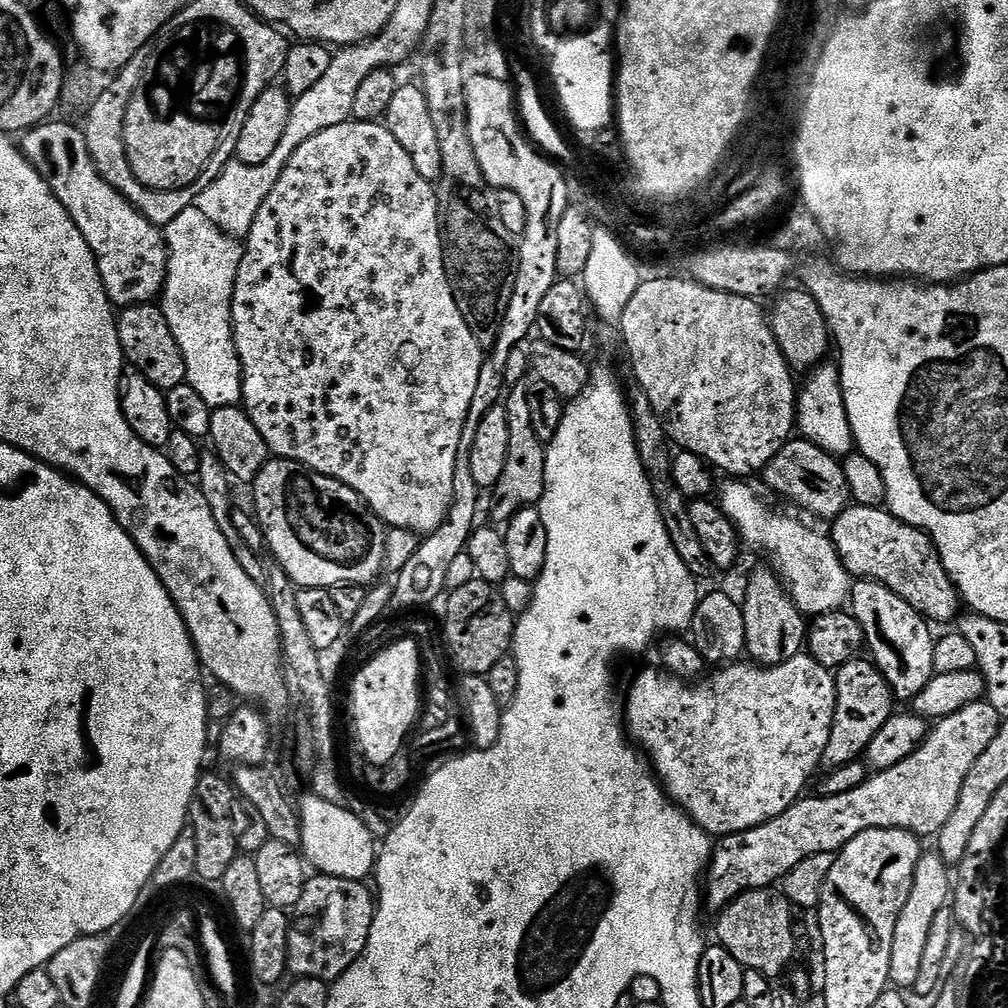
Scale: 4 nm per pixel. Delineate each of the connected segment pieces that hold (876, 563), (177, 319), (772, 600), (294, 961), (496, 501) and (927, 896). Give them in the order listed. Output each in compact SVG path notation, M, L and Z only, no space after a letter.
M858 503L847 507L839 517L831 521L830 527L832 527L830 529L832 545L838 550L849 577L877 580L879 584L885 584L887 588L894 590L894 594L898 594L898 598L910 602L910 606L914 606L914 610L918 610L921 616L929 621L951 620L952 622L957 619L962 608L960 594L948 576L948 571L942 566L934 542L922 530L902 522L884 508L871 508Z
M164 308L166 322L170 322L170 330L174 330L174 338L182 350L182 358L186 358L187 384L198 390L199 397L206 401L206 406L217 408L234 408L244 398L244 375L240 369L240 359L236 353L236 343L232 337L232 310L224 308Z
M771 567L760 568L749 578L748 589L745 590L744 596L742 595L742 607L746 618L746 652L755 663L771 666L801 655L806 644L806 617L798 610L798 606L790 598L788 589Z
M316 875L305 883L302 898L290 914L288 969L295 977L334 982L365 949L376 913L375 897L361 881Z
M527 383L517 384L507 393L506 403L503 405L506 410L506 422L510 422L510 446L506 454L506 470L502 470L502 478L498 478L492 496L492 516L497 520L495 523L500 526L507 525L516 514L523 508L530 508L539 505L546 493L544 490L544 479L546 478L546 458L544 457L546 446L534 434L534 417L530 414L530 388Z
M938 854L921 855L918 866L914 870L914 882L910 890L910 898L906 898L906 906L902 906L902 914L898 914L898 922L894 926L893 945L890 951L890 981L897 989L915 989L918 973L922 966L922 953L926 950L926 941L930 934L930 925L938 910L949 903L954 884L948 881L949 865Z

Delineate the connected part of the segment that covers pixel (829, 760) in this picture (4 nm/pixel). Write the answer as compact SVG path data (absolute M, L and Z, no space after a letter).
M857 658L847 660L840 668L835 669L836 678L836 705L834 706L834 722L830 730L830 742L826 742L826 750L822 761L825 769L831 770L841 768L851 762L851 760L859 760L864 755L864 751L868 748L870 738L874 738L874 734L878 734L878 730L882 730L884 723L894 714L894 697L892 688L886 682L886 678L876 668L868 658Z

